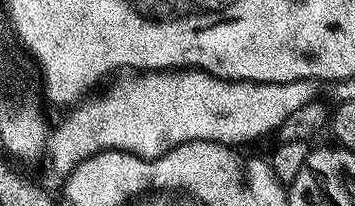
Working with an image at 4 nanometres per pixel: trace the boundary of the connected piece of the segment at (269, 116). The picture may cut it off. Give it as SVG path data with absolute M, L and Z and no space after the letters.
M192 68L146 71L141 75L127 77L130 78L127 81L116 82L107 93L83 100L73 110L75 113L71 117L64 118L56 125L48 142L50 166L46 169L47 186L54 185L57 181L58 184L65 182L82 161L97 153L105 153L108 149L131 153L140 159L149 159L163 157L168 150L189 141L215 141L221 145L243 147L242 145L248 144L249 141L260 140L265 133L273 134L282 126L284 119L292 115L292 111L300 111L300 107L312 103L319 96L319 86L314 81L292 83L225 81L213 77L211 73L206 73L202 69Z

